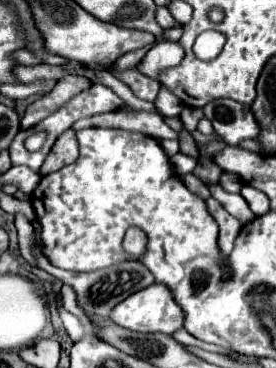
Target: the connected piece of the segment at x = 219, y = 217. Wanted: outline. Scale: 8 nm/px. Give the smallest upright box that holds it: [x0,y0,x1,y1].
[205,198,243,256]

